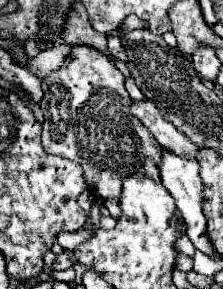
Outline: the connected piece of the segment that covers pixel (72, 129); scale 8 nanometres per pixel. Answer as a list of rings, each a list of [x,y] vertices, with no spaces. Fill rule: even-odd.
[[[74,46],[64,66],[42,80],[42,90],[42,146],[80,164],[96,198],[120,198],[122,182],[140,170],[146,158],[162,162],[162,148],[130,112],[132,98],[124,88],[124,76],[108,56],[88,46]]]

